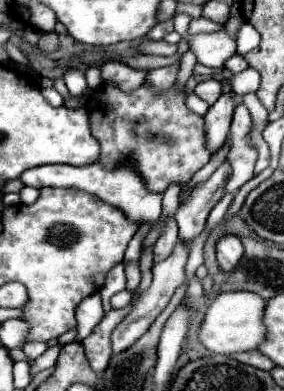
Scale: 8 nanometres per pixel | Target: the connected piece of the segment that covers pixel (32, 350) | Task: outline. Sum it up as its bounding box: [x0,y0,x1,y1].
[24,342,48,360]

